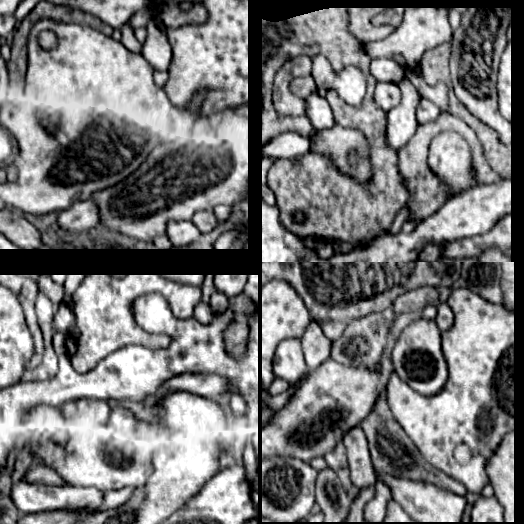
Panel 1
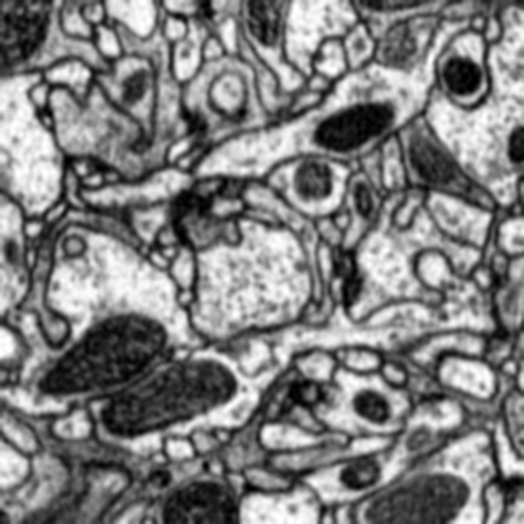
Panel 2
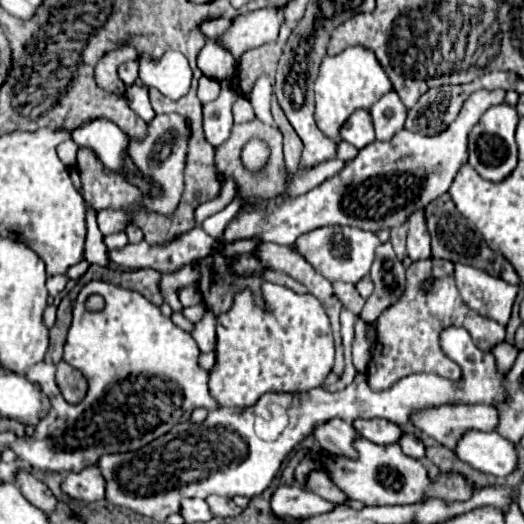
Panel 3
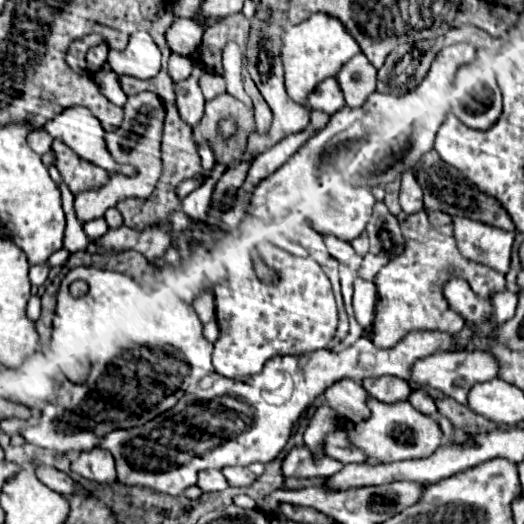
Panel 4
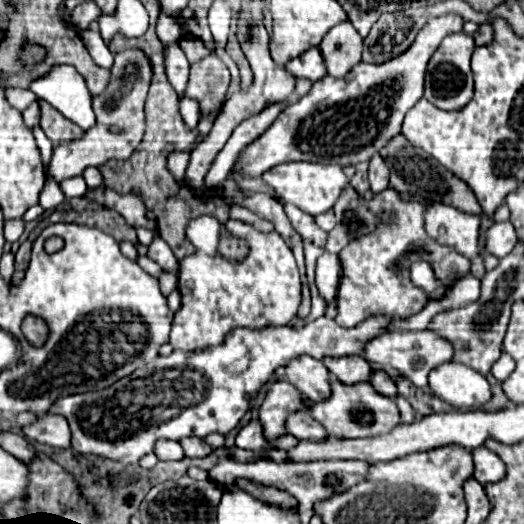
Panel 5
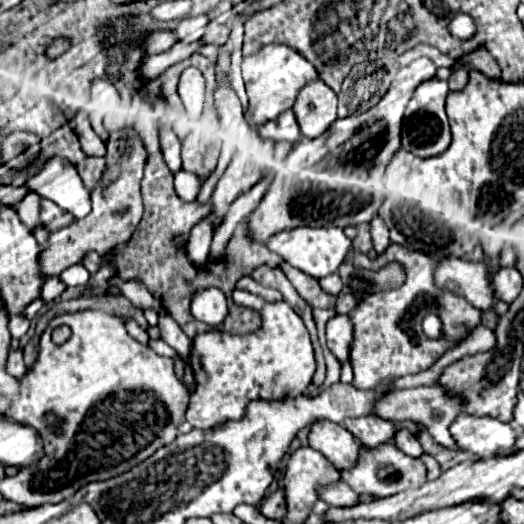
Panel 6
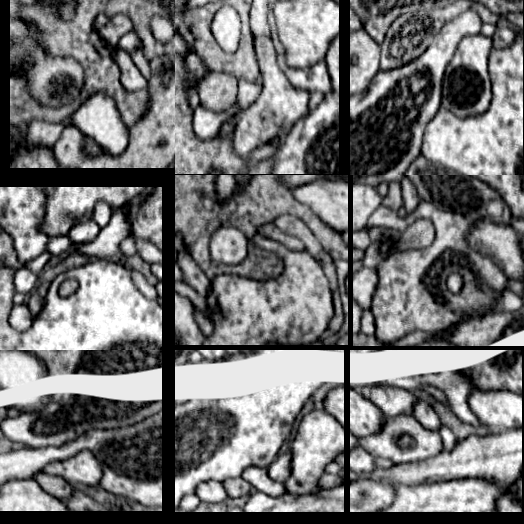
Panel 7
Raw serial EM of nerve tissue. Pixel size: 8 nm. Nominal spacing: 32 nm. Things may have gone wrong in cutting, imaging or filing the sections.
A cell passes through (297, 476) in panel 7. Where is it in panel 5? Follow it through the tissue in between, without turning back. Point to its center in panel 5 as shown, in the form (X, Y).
(283, 397)

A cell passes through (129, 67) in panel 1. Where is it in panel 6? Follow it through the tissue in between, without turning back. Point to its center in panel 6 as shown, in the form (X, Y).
(119, 401)

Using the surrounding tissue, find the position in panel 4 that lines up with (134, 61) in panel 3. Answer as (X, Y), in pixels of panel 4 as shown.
(100, 44)

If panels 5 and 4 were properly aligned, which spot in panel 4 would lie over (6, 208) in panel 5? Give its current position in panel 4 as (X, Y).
(29, 255)

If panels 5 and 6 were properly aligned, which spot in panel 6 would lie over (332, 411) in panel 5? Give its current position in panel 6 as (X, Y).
(356, 471)

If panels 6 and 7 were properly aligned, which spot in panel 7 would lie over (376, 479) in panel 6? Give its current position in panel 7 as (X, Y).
(389, 445)

